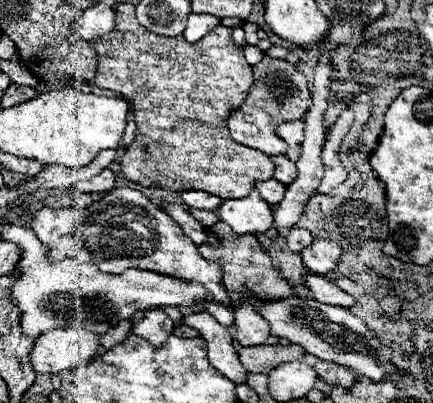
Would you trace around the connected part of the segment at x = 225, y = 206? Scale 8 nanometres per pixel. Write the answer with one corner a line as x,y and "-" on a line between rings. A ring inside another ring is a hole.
253,189
243,199
223,199
215,211
237,235
265,233
273,227
271,205

